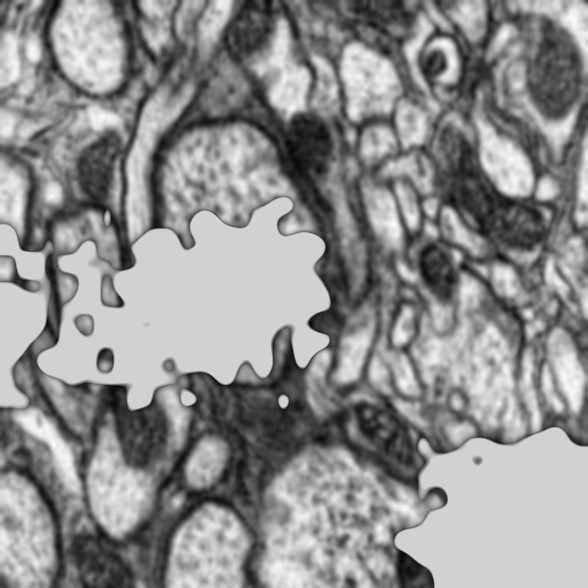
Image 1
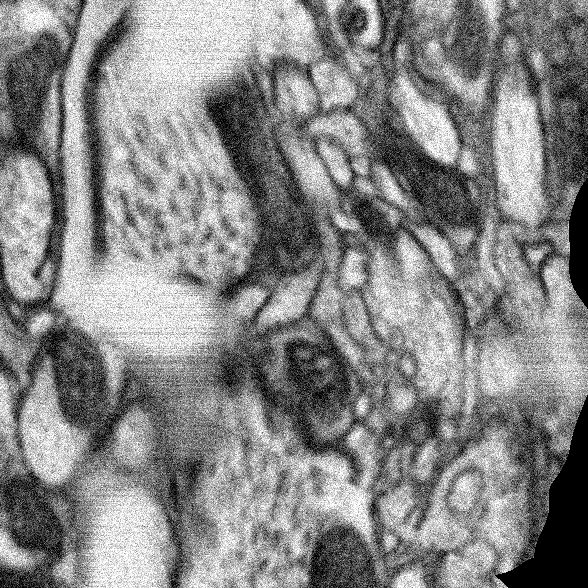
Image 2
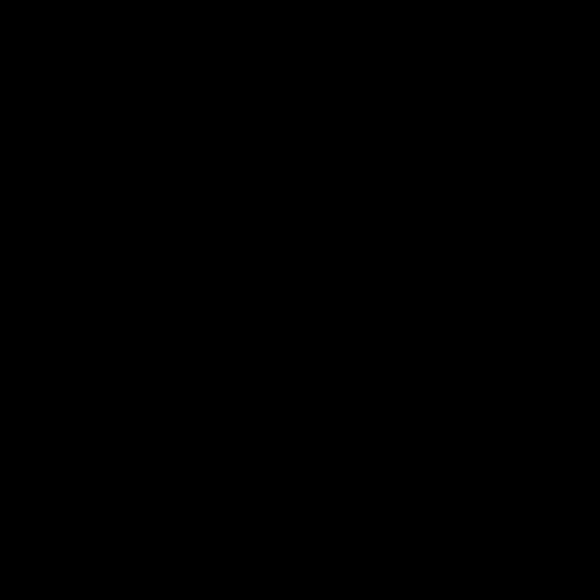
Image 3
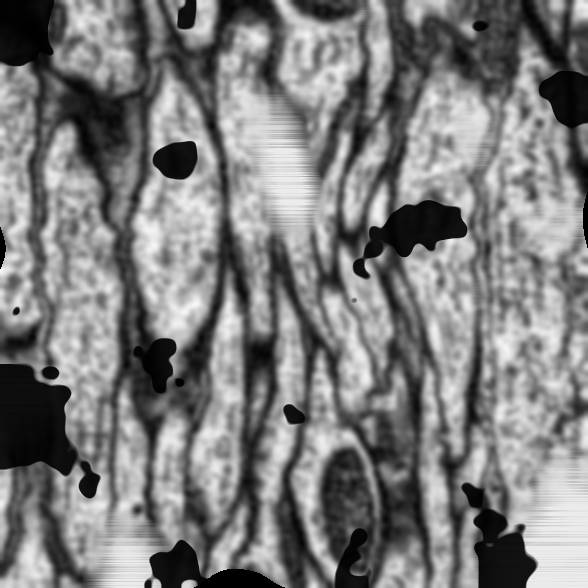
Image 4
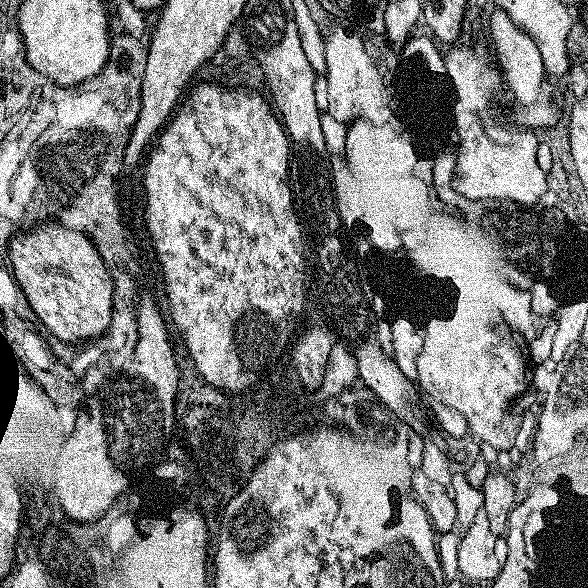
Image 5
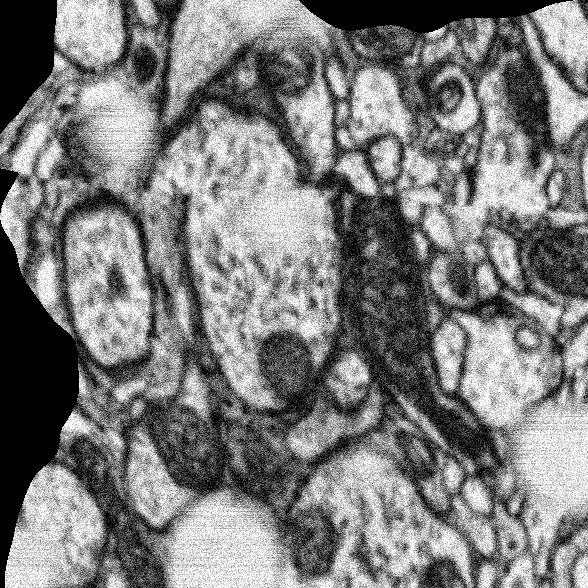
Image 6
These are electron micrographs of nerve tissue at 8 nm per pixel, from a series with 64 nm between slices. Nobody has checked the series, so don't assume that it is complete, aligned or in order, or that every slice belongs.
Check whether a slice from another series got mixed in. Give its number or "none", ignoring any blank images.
4

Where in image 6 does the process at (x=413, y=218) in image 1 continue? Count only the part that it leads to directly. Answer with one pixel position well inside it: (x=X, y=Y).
(x=435, y=224)

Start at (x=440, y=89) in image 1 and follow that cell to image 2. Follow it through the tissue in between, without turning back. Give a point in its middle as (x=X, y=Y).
(x=369, y=58)

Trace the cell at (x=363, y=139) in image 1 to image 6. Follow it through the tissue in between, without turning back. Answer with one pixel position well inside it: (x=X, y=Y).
(x=385, y=155)

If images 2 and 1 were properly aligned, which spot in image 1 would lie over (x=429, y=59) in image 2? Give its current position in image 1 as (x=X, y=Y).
(x=512, y=98)

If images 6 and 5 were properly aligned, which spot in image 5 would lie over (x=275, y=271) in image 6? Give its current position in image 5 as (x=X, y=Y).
(x=244, y=247)

